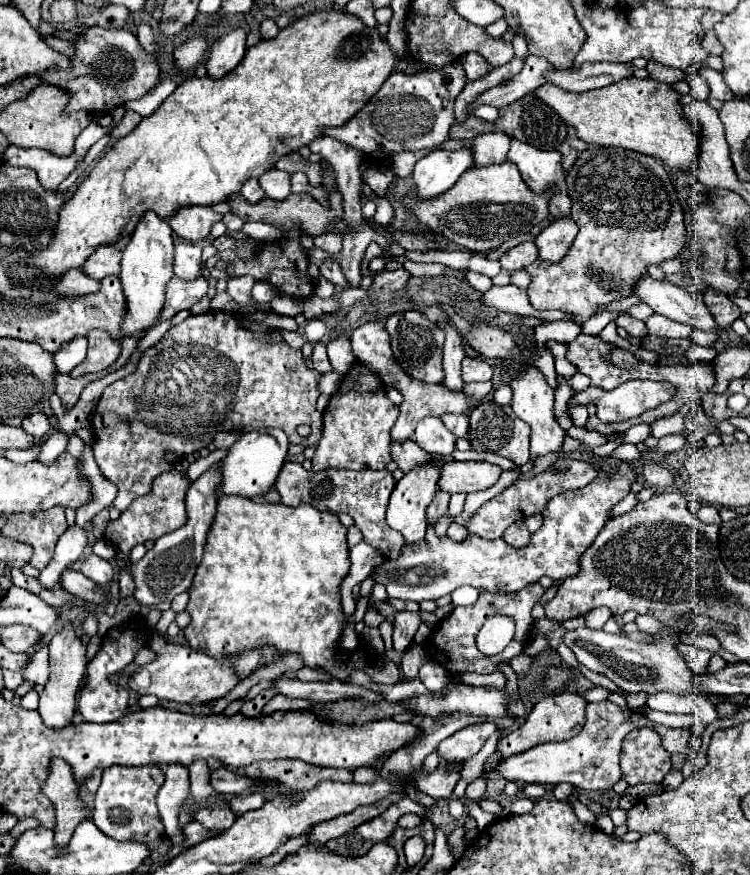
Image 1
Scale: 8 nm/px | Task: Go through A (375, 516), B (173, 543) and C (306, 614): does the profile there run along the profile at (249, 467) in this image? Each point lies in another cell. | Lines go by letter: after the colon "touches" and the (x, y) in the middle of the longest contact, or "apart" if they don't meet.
A: touches (280, 472)
B: touches (218, 482)
C: touches (239, 497)

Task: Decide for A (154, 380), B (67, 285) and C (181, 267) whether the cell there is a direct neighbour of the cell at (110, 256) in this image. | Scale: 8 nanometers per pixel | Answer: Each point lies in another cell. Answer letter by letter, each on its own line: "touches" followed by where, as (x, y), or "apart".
A: apart
B: touches (90, 275)
C: apart

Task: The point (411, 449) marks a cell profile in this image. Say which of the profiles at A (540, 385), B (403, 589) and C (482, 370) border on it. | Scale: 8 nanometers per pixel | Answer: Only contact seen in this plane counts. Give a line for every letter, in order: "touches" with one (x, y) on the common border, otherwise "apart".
A: apart
B: apart
C: apart

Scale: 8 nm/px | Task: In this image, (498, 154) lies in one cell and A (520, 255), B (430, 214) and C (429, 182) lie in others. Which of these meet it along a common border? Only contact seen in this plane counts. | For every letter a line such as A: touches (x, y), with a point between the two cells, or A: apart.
A: apart
B: touches (490, 164)
C: touches (473, 153)

